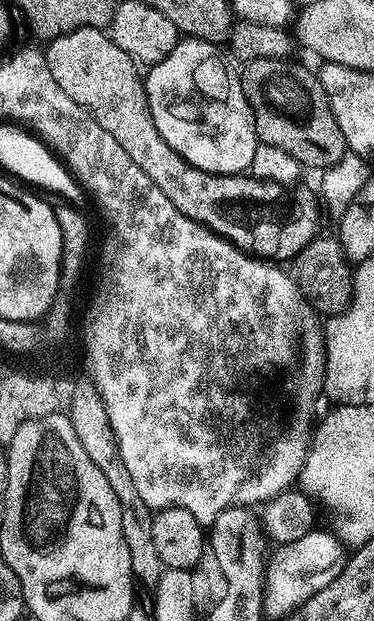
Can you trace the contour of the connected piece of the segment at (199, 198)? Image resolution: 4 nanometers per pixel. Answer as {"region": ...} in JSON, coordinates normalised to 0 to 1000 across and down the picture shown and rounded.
{"region":[[[246,43],[206,47],[131,66],[118,84],[128,114],[139,114],[139,127],[150,127],[150,135],[171,145],[182,159],[203,159],[203,166],[225,171],[251,187],[257,198],[267,198],[267,205],[278,205],[278,211],[289,211],[289,217],[299,217],[299,224],[310,224],[310,230],[332,237],[332,245],[348,251],[353,262],[364,262],[364,269],[374,269],[374,275],[385,275],[385,282],[396,282],[396,288],[406,288],[406,295],[417,295],[417,301],[428,301],[428,308],[449,314],[460,333],[471,333],[481,346],[548,362],[570,375],[618,388],[634,401],[722,424],[765,424],[794,414],[799,404],[853,374],[848,340],[829,337],[826,327],[797,317],[781,319],[767,330],[754,330],[759,308],[751,300],[725,291],[687,291],[666,282],[535,275],[449,237],[417,211],[372,106],[332,82],[321,82],[321,76],[310,76],[291,52]]]}

